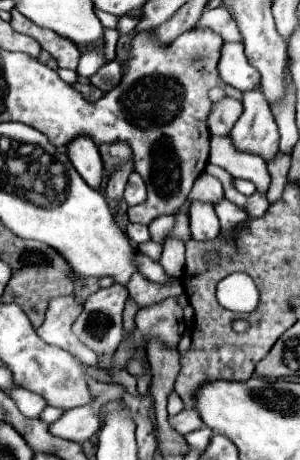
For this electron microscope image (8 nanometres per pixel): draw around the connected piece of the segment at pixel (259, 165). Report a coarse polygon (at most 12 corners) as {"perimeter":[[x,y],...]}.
{"perimeter":[[211,136],[209,162],[233,178],[269,188],[263,158],[235,150],[231,136]]}

